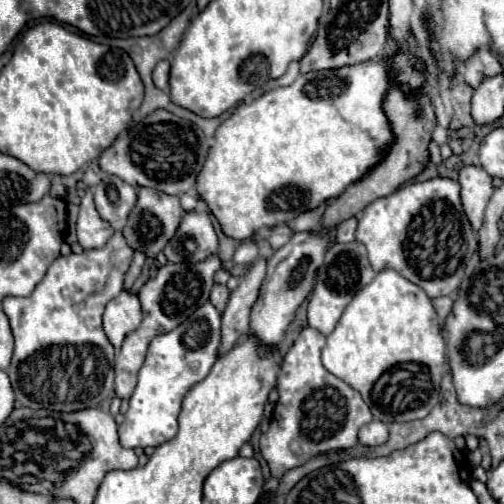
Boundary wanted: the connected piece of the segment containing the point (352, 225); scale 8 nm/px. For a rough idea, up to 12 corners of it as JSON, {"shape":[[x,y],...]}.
{"shape":[[349,217],[337,227],[337,241],[355,239],[357,217]]}

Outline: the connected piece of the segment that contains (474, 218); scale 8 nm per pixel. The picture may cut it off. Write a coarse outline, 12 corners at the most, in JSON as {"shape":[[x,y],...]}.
{"shape":[[479,165],[459,171],[463,209],[477,231],[493,195]]}

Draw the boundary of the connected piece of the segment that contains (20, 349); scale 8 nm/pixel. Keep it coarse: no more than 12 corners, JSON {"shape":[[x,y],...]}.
{"shape":[[133,249],[57,257],[3,301],[5,373],[23,407],[79,411],[113,393],[105,305]]}

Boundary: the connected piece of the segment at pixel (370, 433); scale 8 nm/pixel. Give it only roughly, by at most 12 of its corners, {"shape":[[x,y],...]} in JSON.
{"shape":[[383,421],[359,429],[361,445],[383,445],[389,439]]}

